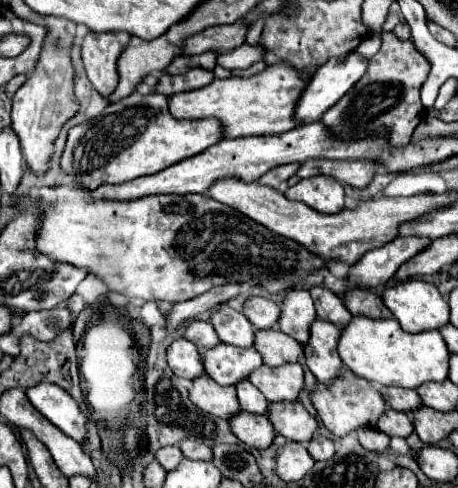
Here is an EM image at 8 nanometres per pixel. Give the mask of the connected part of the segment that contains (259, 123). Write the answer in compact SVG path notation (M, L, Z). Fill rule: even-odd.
M277 63L265 67L261 73L253 77L229 77L229 79L213 79L207 87L177 93L169 97L171 113L179 119L203 119L217 117L223 121L225 137L247 137L247 135L269 135L269 133L285 133L295 127L295 103L307 87L309 79L303 79L295 67L289 63Z

